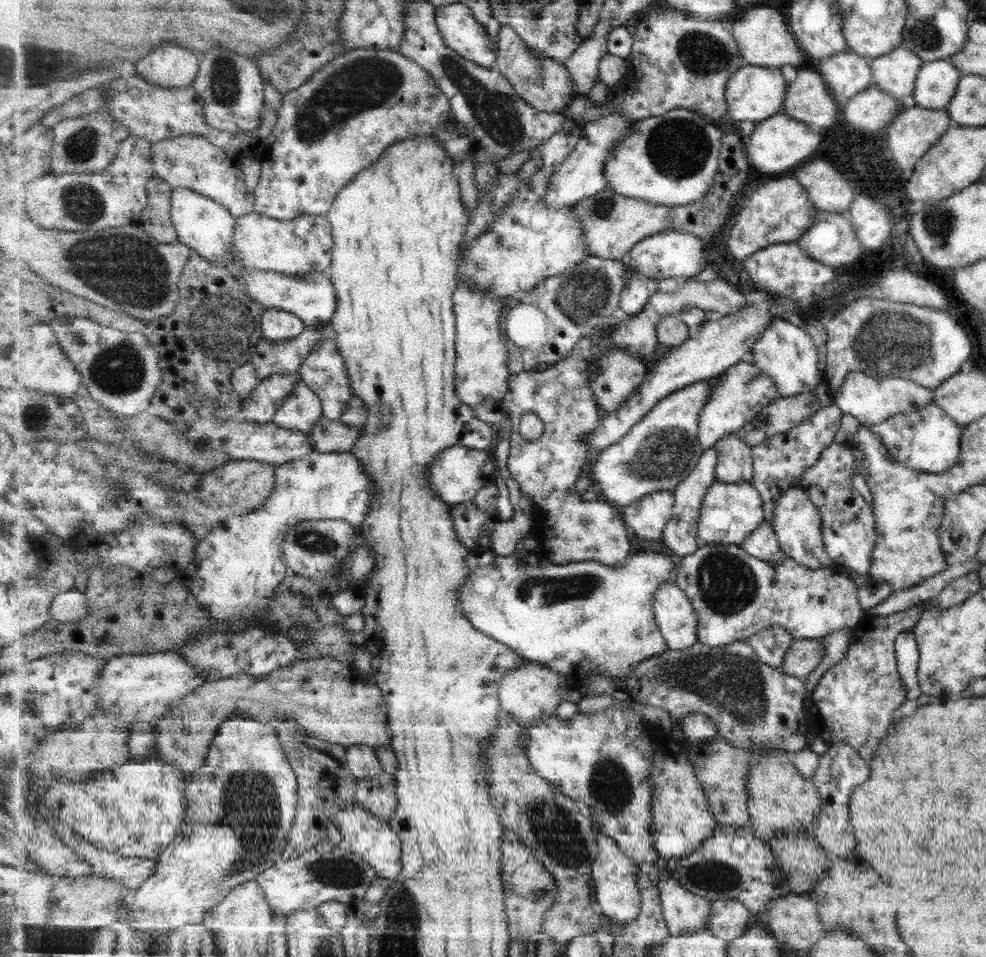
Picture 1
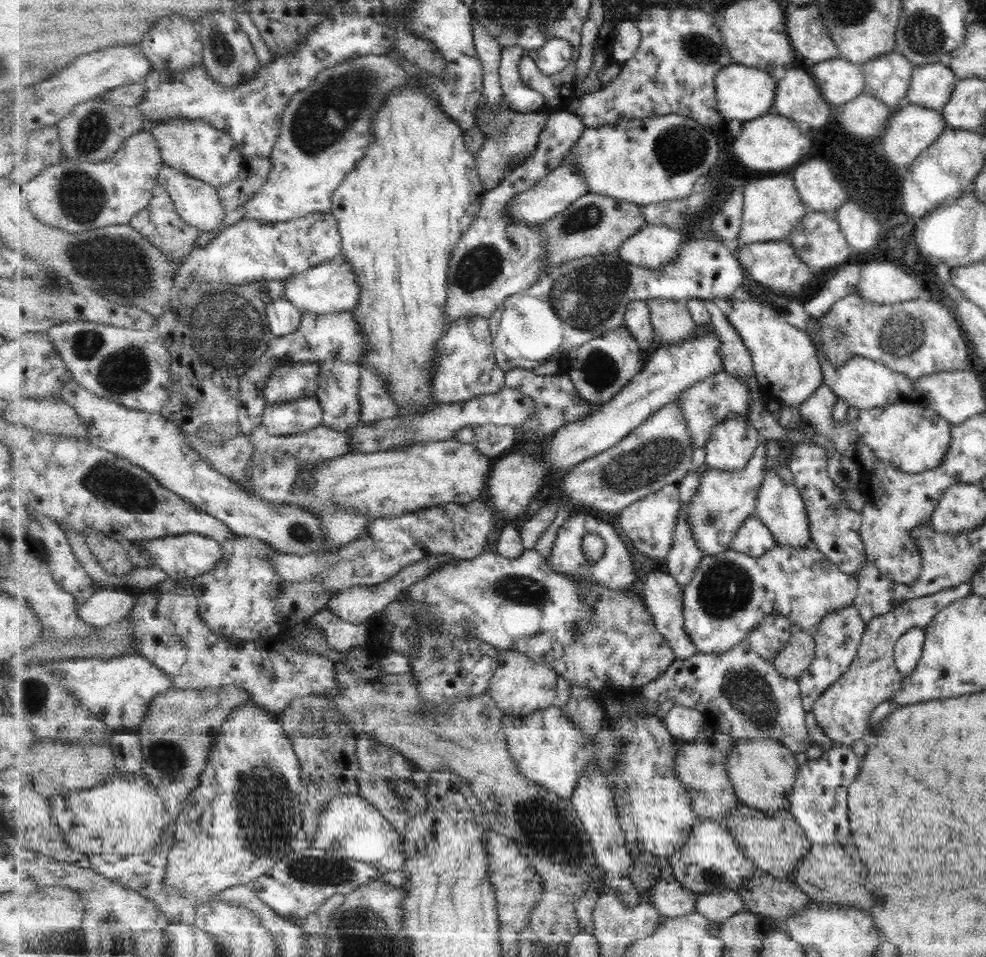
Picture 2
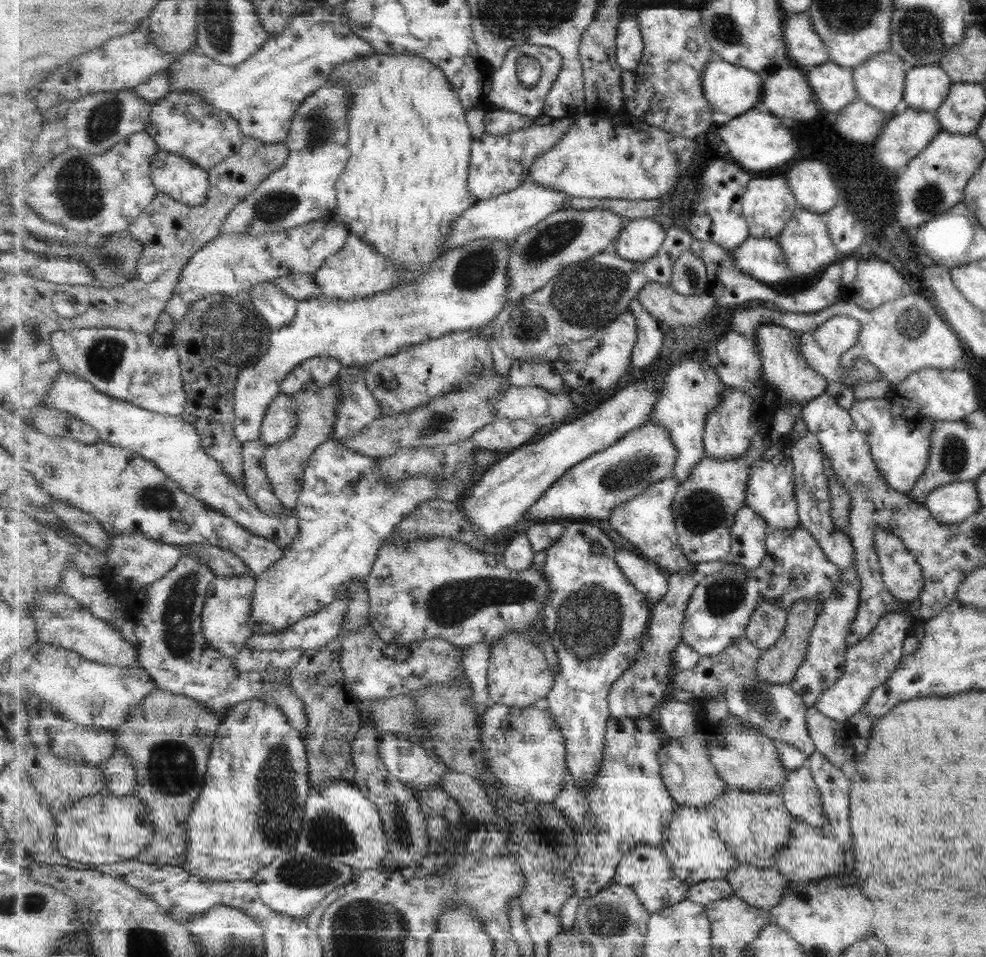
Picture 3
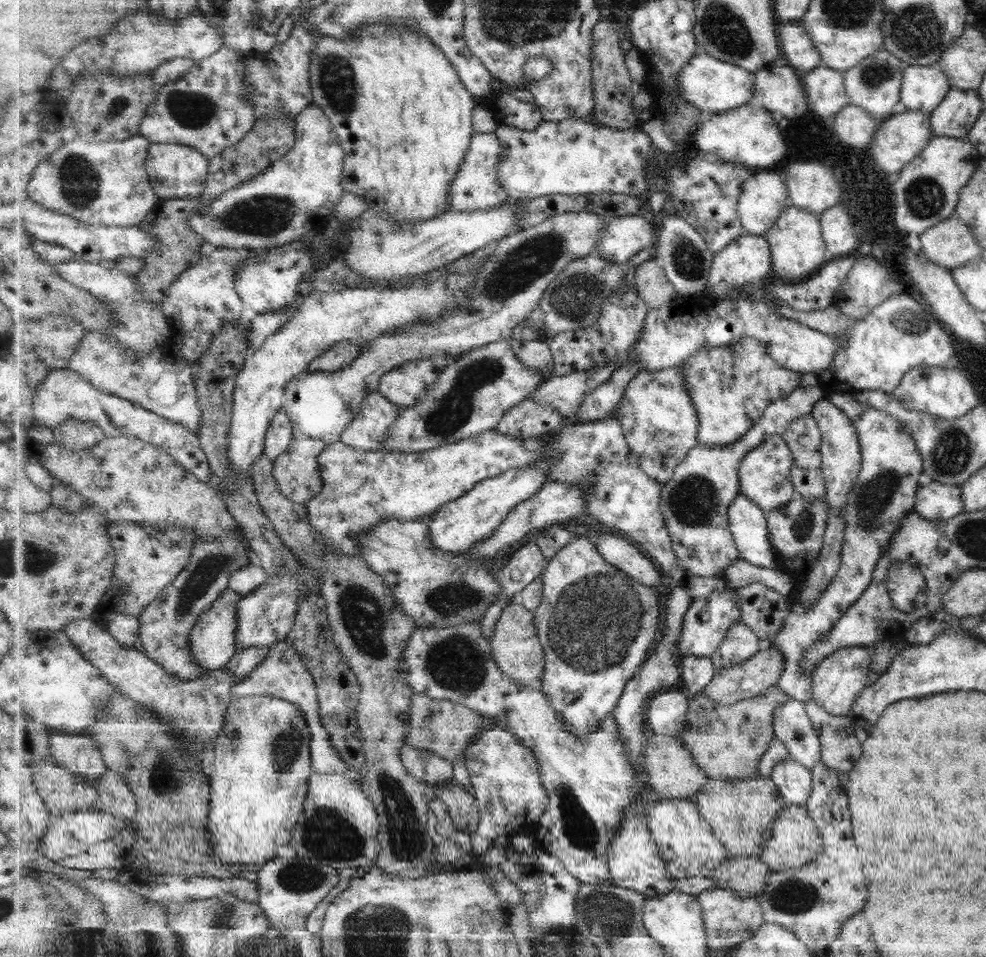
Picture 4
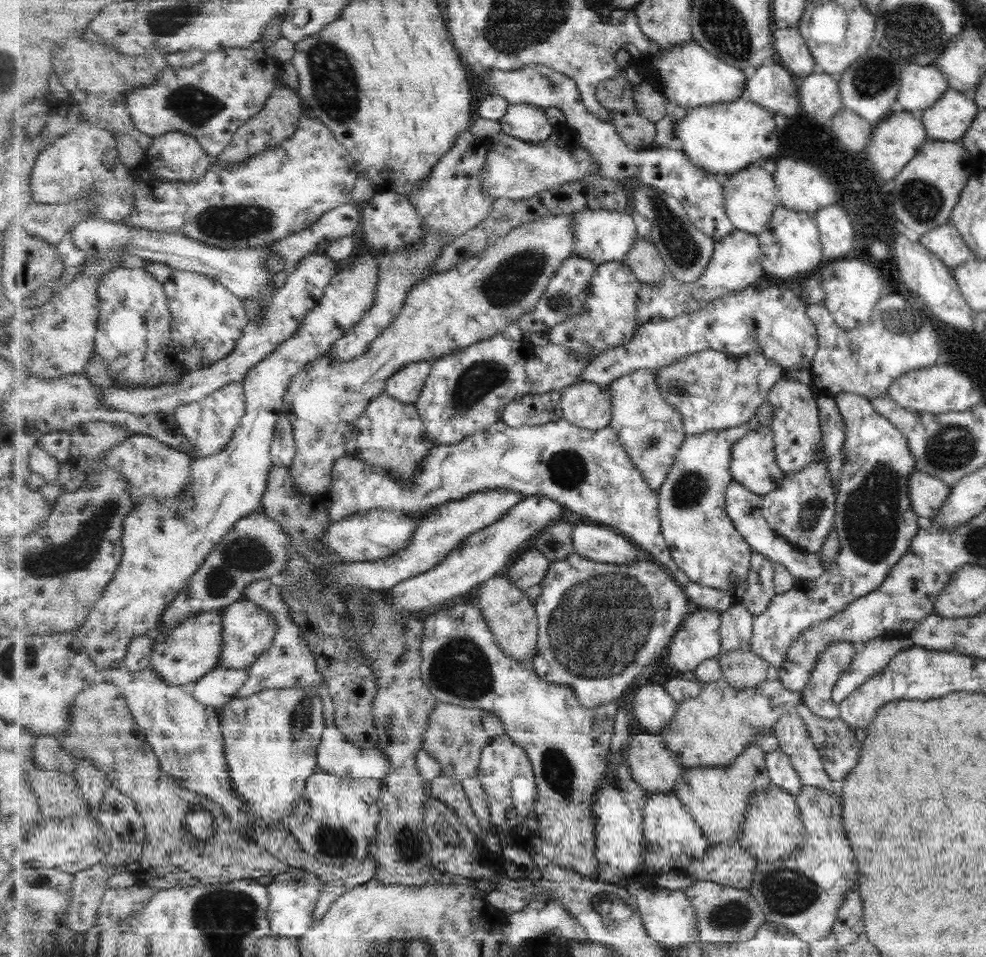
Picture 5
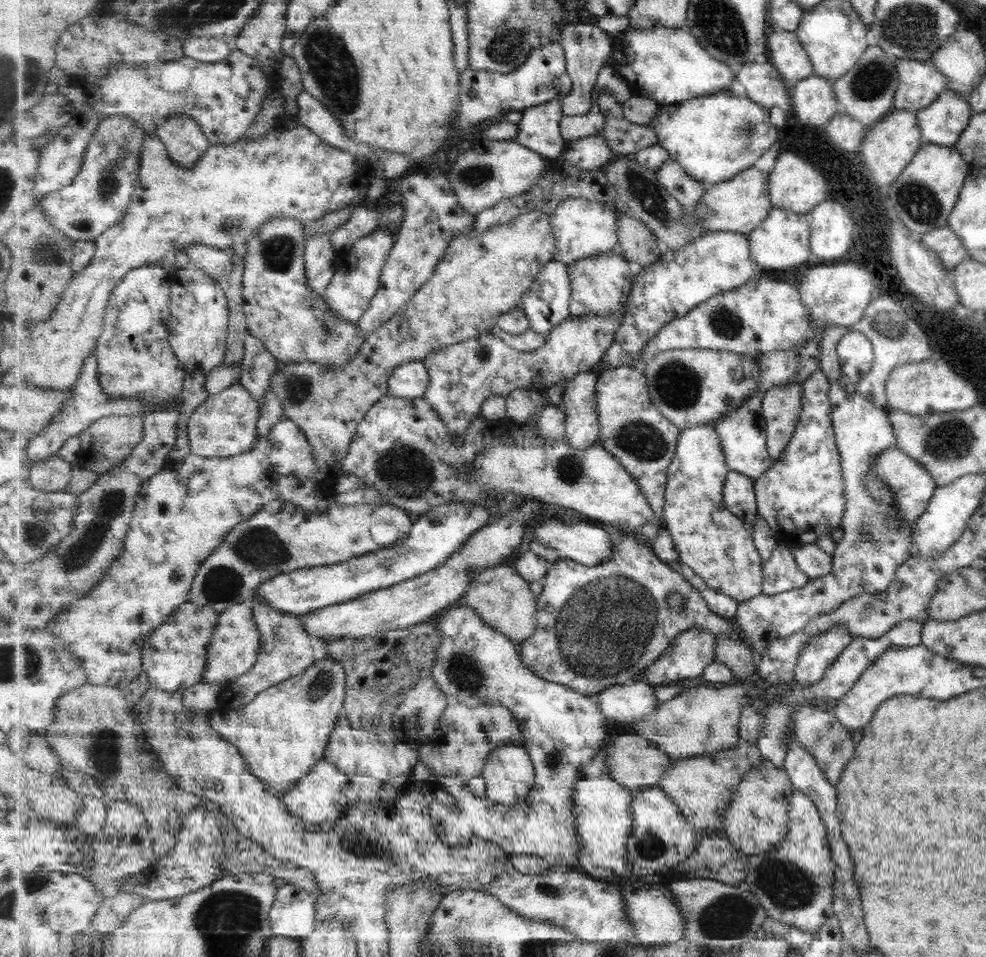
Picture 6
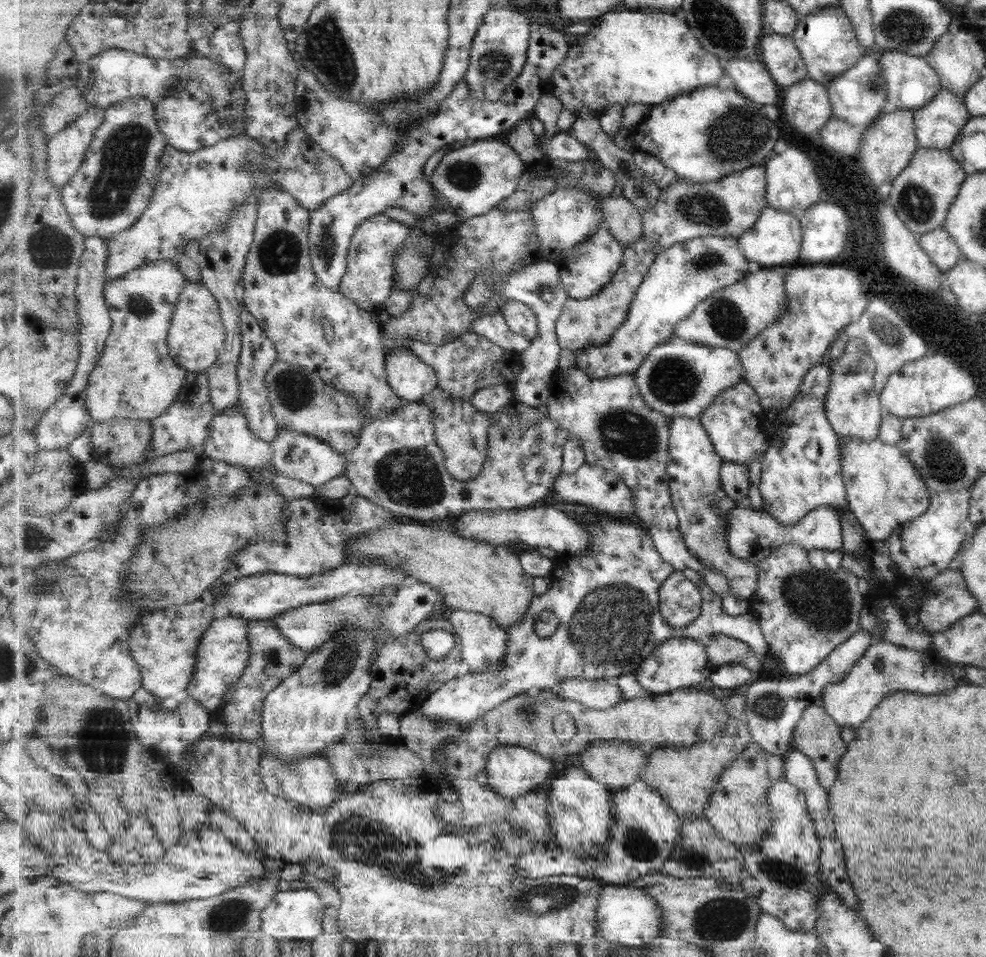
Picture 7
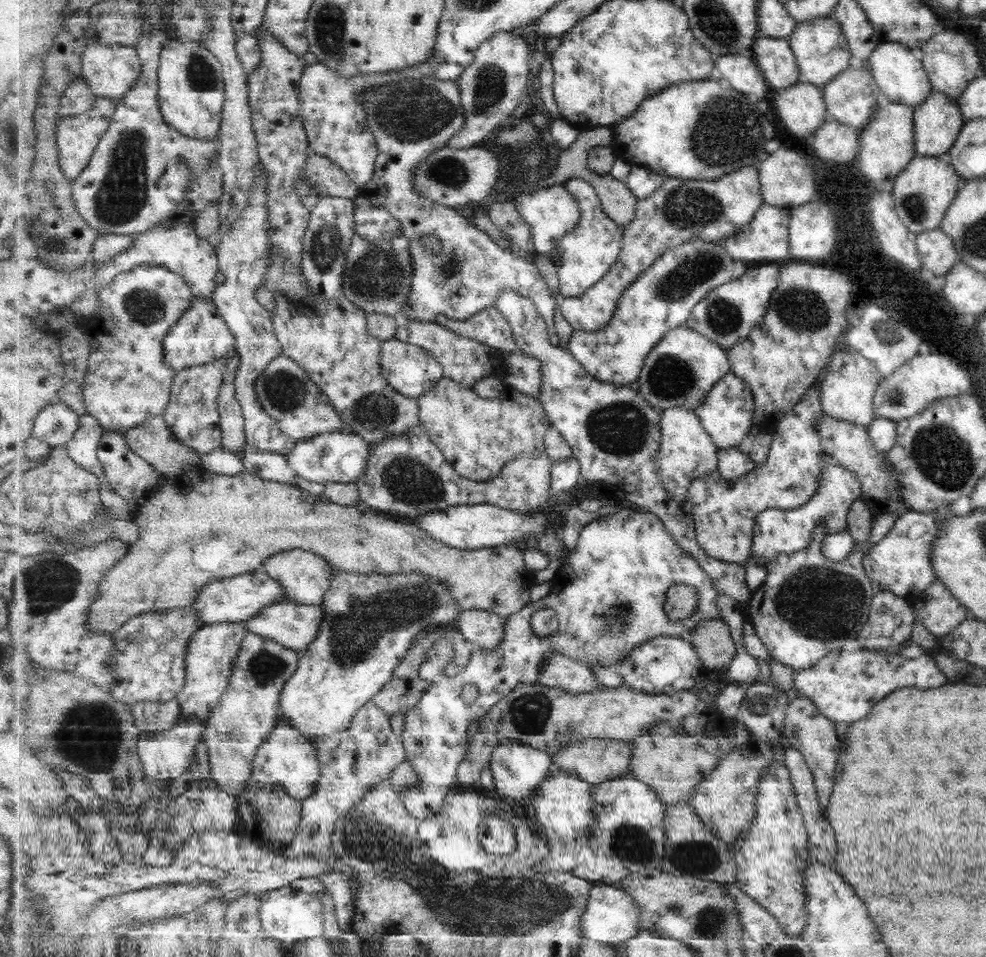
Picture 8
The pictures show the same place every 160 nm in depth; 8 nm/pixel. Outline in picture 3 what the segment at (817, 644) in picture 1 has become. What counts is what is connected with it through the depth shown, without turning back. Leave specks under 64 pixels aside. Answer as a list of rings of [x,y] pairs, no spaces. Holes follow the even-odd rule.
[[[806,597],[797,601],[788,610],[786,631],[774,647],[763,651],[760,661],[757,663],[756,672],[761,680],[772,682],[776,685],[785,685],[795,678],[799,667],[805,660],[808,636],[811,627],[814,625],[815,618],[819,616],[818,610],[821,608],[821,605],[822,603],[817,602],[814,598]]]

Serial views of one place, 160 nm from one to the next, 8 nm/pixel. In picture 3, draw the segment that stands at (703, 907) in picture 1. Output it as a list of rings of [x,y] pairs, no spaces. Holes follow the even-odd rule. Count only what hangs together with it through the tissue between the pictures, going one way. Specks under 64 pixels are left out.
[[[642,844],[625,855],[618,866],[615,883],[633,887],[651,914],[687,900],[691,887],[675,874],[673,864],[662,847],[650,844]]]

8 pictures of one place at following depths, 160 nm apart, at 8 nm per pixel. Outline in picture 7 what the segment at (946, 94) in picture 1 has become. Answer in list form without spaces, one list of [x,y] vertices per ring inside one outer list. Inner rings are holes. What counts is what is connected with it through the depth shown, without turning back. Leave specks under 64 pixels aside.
[[[883,50],[877,64],[885,79],[886,101],[896,106],[897,109],[917,109],[927,104],[941,88],[938,76],[921,57],[913,57],[895,50]]]

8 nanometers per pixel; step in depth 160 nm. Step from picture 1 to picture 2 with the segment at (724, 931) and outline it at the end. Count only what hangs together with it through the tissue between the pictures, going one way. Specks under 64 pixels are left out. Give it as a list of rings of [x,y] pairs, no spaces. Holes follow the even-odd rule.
[[[732,888],[714,890],[709,894],[701,892],[698,895],[696,910],[721,925],[730,916],[747,909],[740,892]]]

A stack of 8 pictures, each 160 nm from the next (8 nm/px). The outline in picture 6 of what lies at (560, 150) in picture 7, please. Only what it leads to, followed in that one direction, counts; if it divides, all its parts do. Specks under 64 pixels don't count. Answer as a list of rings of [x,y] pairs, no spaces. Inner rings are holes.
[[[603,135],[583,137],[569,144],[563,158],[583,170],[605,169],[619,155]]]

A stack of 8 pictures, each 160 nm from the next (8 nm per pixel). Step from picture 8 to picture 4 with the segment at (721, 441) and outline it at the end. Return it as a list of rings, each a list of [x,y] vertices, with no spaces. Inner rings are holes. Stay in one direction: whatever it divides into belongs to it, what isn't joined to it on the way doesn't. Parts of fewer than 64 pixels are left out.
[[[784,435],[768,436],[763,444],[747,453],[740,466],[741,493],[765,512],[781,509],[793,501],[796,488],[792,482],[794,456]]]

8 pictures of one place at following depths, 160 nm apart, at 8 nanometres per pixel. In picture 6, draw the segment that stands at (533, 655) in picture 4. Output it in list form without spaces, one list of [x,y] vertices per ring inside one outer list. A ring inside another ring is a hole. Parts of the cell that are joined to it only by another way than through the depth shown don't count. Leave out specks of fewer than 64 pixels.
[[[498,564],[474,570],[470,589],[462,602],[473,608],[489,626],[508,635],[517,646],[521,646],[535,634],[537,628],[537,595],[532,591],[532,583],[516,567]]]

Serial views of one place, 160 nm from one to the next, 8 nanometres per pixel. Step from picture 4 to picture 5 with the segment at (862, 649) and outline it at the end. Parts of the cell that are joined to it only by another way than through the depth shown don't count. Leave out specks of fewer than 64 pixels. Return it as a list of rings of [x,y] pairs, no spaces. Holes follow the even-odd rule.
[[[837,641],[828,644],[816,658],[805,690],[801,692],[805,706],[809,707],[813,714],[829,720],[840,716],[839,704],[832,701],[831,692],[853,656],[854,644]]]

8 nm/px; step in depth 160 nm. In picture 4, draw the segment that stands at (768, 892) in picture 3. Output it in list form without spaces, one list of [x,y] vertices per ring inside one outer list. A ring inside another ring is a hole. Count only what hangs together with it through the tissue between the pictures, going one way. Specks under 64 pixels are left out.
[[[728,856],[716,869],[709,873],[719,887],[736,890],[749,897],[759,897],[764,892],[773,872],[758,857]]]

